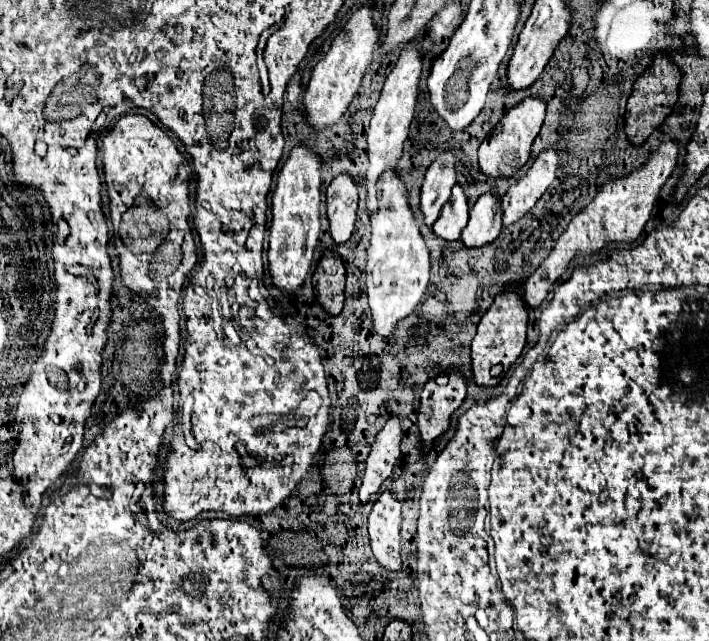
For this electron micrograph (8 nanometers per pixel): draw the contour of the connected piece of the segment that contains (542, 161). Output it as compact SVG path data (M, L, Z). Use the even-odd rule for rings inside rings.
M554 147L540 151L540 155L532 161L526 175L512 185L506 195L502 197L502 211L504 211L504 225L516 223L524 213L528 213L534 203L542 197L548 185L554 181L554 173L558 167L558 157Z

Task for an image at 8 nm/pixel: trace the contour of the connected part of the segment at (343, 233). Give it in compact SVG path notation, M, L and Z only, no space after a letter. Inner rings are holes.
M340 173L332 179L326 191L330 235L334 243L344 243L350 239L358 209L358 187L348 173Z

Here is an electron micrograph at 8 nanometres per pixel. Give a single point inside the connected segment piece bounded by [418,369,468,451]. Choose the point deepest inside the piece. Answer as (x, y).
(438, 402)

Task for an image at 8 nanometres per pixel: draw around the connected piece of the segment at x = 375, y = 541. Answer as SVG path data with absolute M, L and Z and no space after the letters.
M384 491L368 517L368 535L374 557L388 571L398 571L402 567L400 525L402 501L398 501L392 491Z

